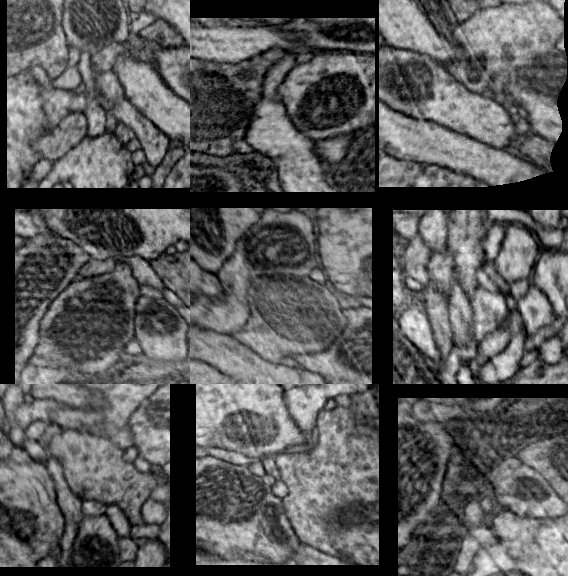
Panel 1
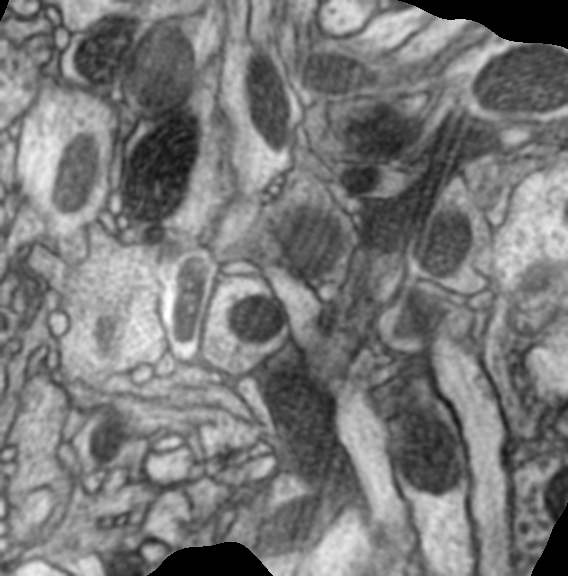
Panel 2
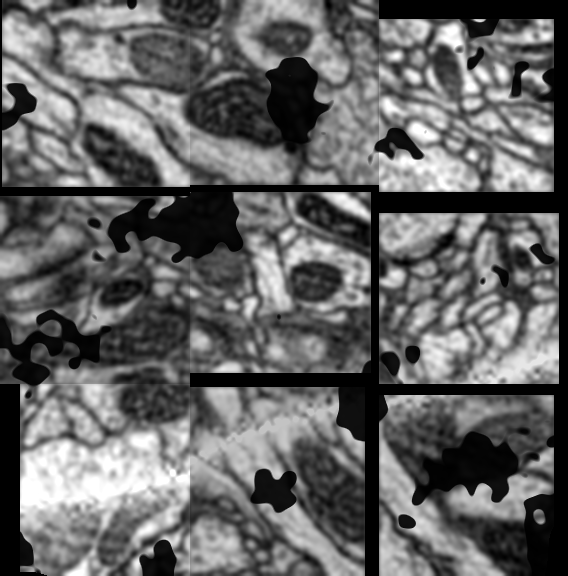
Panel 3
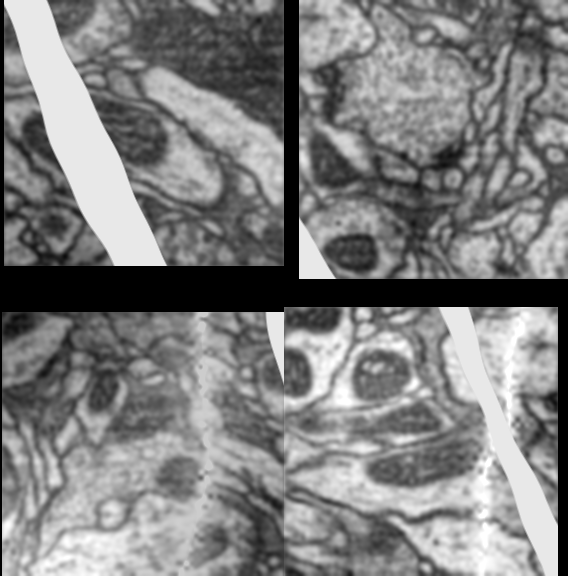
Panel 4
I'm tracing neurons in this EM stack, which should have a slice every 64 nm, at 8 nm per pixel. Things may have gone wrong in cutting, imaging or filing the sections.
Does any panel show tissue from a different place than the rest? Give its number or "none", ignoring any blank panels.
none

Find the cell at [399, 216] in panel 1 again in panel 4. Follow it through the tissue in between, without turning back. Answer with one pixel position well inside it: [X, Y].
[453, 178]

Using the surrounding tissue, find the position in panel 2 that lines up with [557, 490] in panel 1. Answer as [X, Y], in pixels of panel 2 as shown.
[480, 217]

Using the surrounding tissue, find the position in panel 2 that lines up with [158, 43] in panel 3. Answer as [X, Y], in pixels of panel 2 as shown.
[158, 52]

